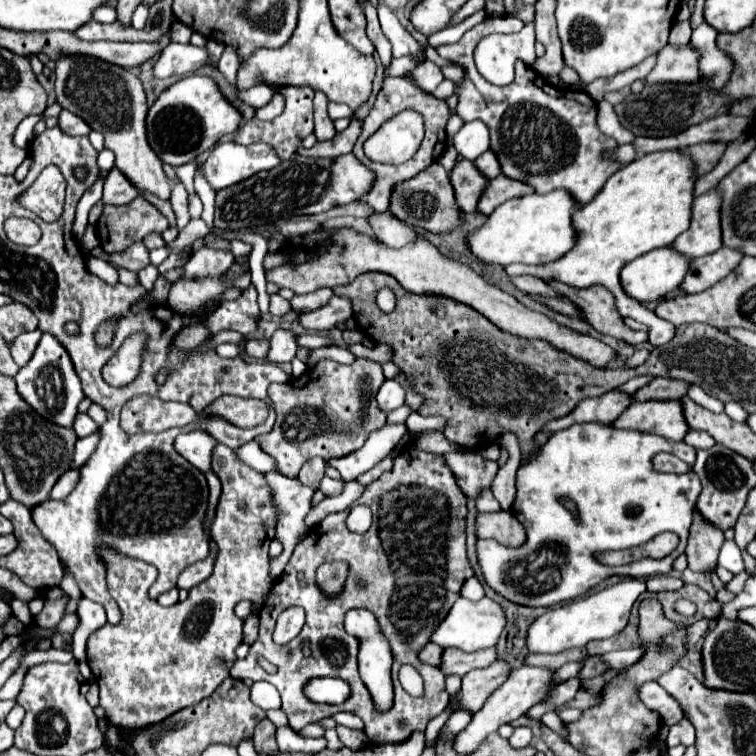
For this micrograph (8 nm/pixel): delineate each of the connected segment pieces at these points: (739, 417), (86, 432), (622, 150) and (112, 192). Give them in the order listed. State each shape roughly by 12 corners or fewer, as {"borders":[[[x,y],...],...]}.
{"borders":[[[738,402],[726,404],[726,414],[734,422],[748,420],[746,410]],[[78,414],[72,430],[78,438],[90,436],[98,424],[88,414]],[[632,144],[618,146],[616,160],[624,166],[636,158]],[[112,168],[104,182],[104,204],[128,204],[138,188]]]}

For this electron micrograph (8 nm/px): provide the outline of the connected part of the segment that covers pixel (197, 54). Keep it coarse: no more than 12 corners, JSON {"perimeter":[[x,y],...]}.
{"perimeter":[[172,42],[156,78],[186,76],[208,64],[206,48]]}

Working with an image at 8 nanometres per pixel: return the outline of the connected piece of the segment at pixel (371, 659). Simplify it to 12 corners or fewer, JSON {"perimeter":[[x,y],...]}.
{"perimeter":[[368,610],[346,614],[360,640],[360,678],[378,710],[392,708],[392,652]]}

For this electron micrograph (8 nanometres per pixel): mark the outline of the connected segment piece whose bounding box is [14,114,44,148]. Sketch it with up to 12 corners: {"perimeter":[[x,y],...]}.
{"perimeter":[[44,114],[30,116],[22,120],[16,128],[14,144],[26,148],[32,136],[36,122]]}

